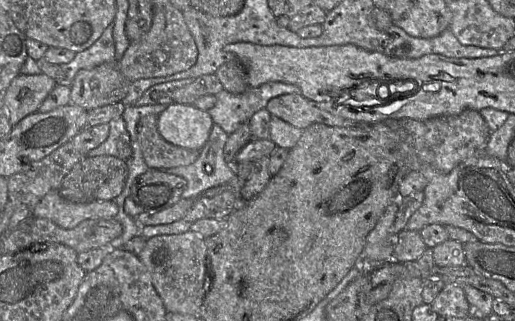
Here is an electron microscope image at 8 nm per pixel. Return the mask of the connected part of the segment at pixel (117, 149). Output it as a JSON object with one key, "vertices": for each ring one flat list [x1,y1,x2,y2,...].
{"vertices":[[122,117,112,120,110,123,108,138,98,147,90,150,88,156,111,155,124,161,134,154,134,140,126,128,126,122]]}

